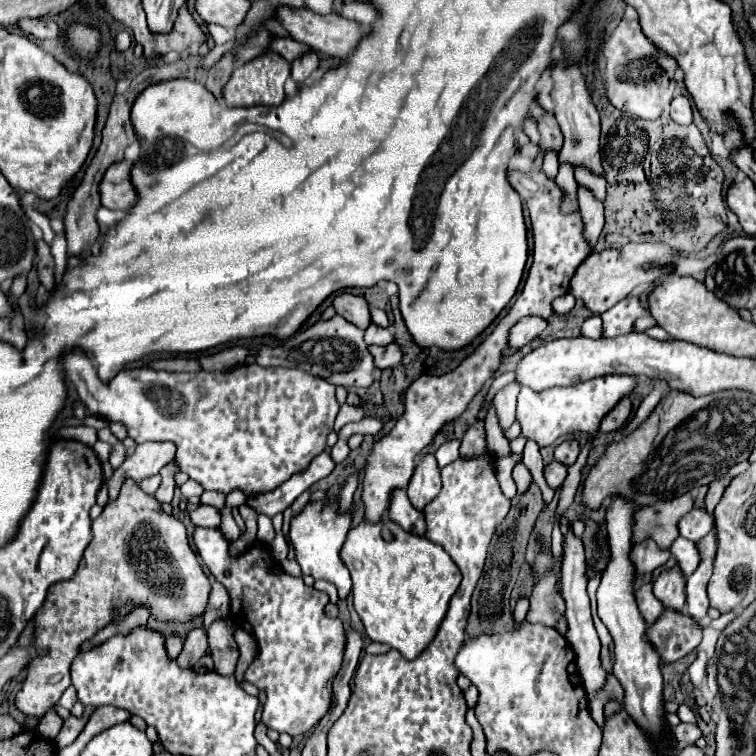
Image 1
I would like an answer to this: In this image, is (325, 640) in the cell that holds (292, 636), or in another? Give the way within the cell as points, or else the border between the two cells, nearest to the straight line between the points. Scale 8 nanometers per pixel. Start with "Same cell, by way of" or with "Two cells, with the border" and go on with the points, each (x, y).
Same cell, by way of (307, 622)

